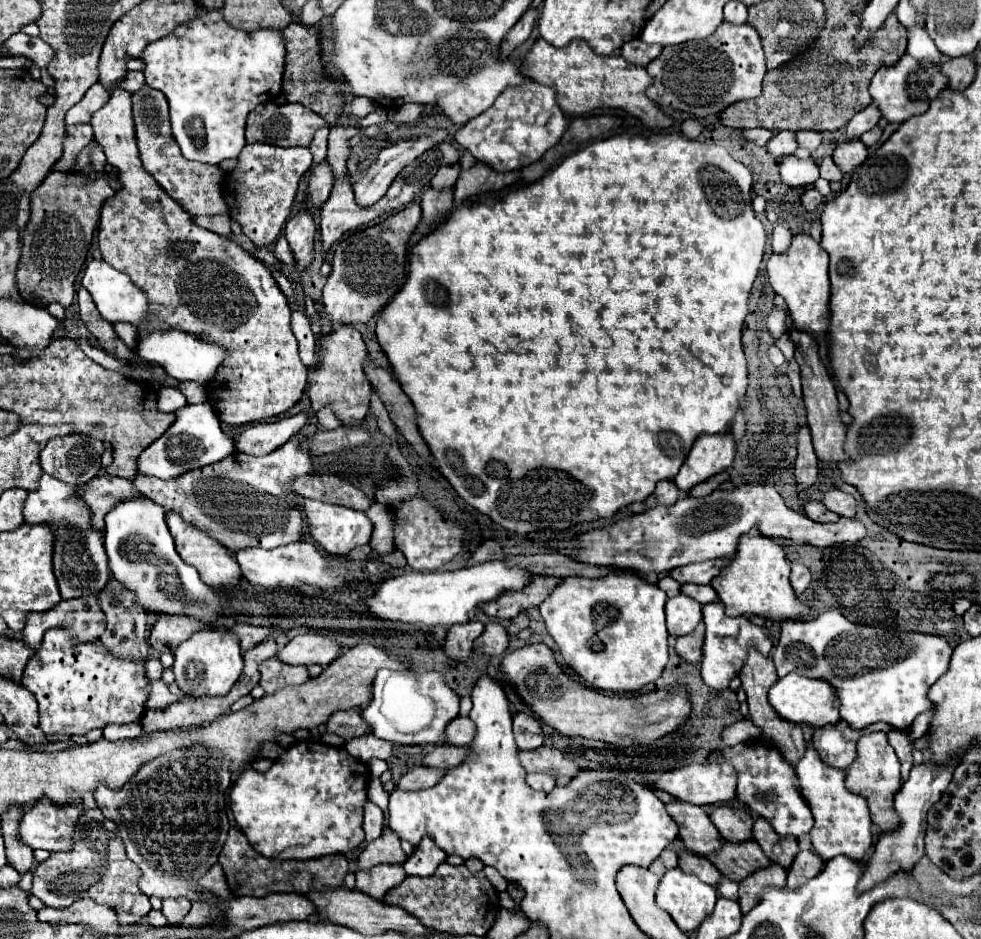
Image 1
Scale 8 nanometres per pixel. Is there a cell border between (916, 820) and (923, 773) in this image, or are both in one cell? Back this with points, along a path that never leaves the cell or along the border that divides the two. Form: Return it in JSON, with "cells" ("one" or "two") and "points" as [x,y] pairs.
{"cells":"one","points":[[911,793]]}

